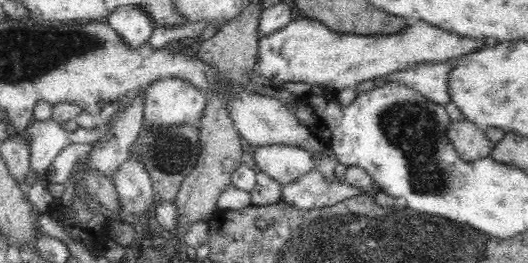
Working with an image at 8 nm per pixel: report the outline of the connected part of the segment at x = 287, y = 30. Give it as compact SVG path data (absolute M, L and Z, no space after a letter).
M301 16L301 19L290 22L260 40L256 66L259 66L264 78L278 84L306 82L316 90L332 88L334 92L340 92L378 76L401 72L412 65L451 62L454 58L472 52L474 48L480 48L482 44L484 42L478 42L476 38L462 38L460 34L450 34L418 20L414 20L399 33L358 35L338 33L316 20Z

